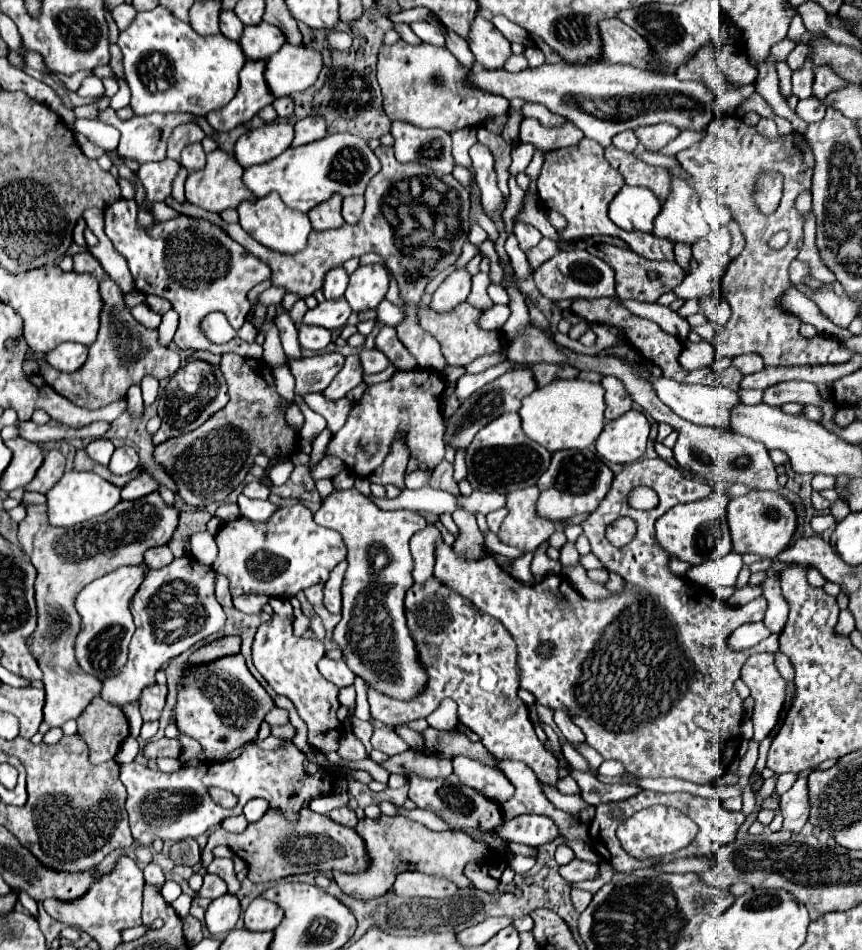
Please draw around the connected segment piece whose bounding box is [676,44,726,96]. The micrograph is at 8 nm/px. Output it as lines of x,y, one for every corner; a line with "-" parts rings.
706,44
702,46
696,56
692,58
692,62
688,62
688,66
680,68
676,72
678,78
682,80
700,80
704,82
710,91
717,96
721,86
726,86
724,75
718,70
716,60
714,60
714,46

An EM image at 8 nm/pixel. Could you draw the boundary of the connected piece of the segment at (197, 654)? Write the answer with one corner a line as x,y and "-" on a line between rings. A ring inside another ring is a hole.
222,636
218,640
206,642
206,644
198,646
190,654
188,666
192,666
192,664
204,664
204,662
228,656
228,654
236,654
236,652
240,652
240,642
242,642
240,636

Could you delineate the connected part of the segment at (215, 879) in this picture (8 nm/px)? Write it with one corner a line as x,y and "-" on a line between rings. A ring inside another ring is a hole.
206,874
198,896
214,900
227,893
227,885
219,876

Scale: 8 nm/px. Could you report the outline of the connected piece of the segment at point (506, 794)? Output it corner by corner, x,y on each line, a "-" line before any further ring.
452,756
452,766
454,766
454,774
460,778
460,782
464,782
466,786
472,786
476,790
484,790
484,794
496,802
506,802
512,794
514,794
514,786
510,784
510,780
492,770
482,766
480,762
472,760
472,758
464,758
464,756

